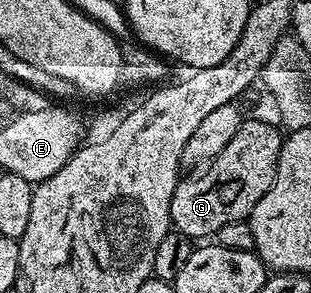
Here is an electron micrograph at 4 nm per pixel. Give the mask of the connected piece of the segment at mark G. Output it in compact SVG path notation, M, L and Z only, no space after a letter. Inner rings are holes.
M246 119L237 135L214 161L208 163L197 176L199 178L187 176L175 186L173 200L170 201L172 227L192 240L205 240L209 235L218 235L226 224L246 221L257 201L275 182L282 139L283 134L278 127Z

